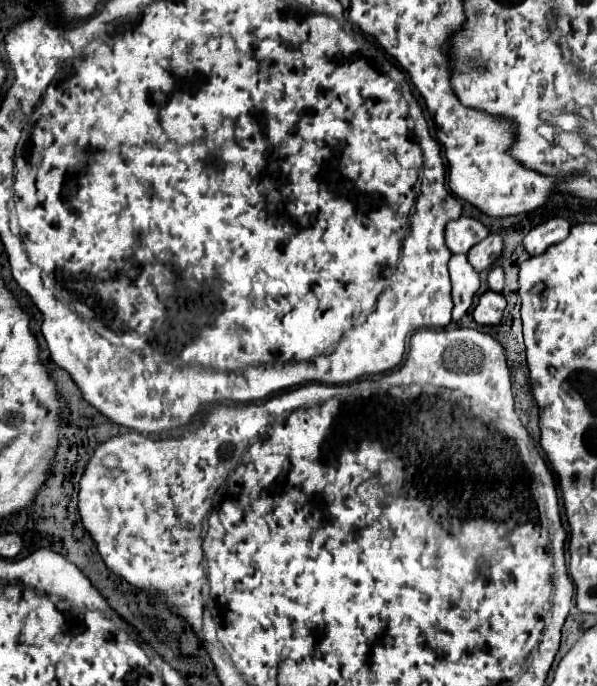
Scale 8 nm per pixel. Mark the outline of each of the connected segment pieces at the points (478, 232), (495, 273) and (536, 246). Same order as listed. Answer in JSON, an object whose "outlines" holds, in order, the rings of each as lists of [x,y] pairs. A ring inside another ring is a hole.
{"outlines":[[[[460,216],[446,224],[446,246],[452,254],[466,254],[474,244],[488,236],[488,228],[470,216]]],[[[492,268],[490,274],[488,274],[488,284],[490,284],[490,290],[496,290],[496,292],[502,292],[504,284],[502,284],[502,268]]],[[[550,218],[526,234],[524,248],[528,250],[530,256],[542,254],[548,246],[564,240],[568,236],[568,230],[570,230],[570,224],[564,218]]]]}

